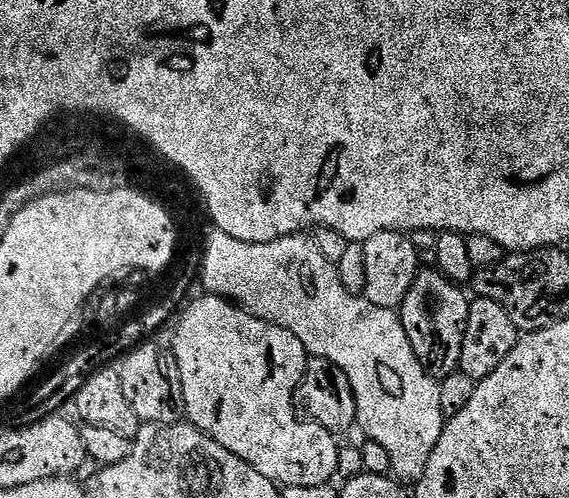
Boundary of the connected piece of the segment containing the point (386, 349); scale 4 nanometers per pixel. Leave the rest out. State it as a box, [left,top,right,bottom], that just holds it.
[251,235,445,482]

